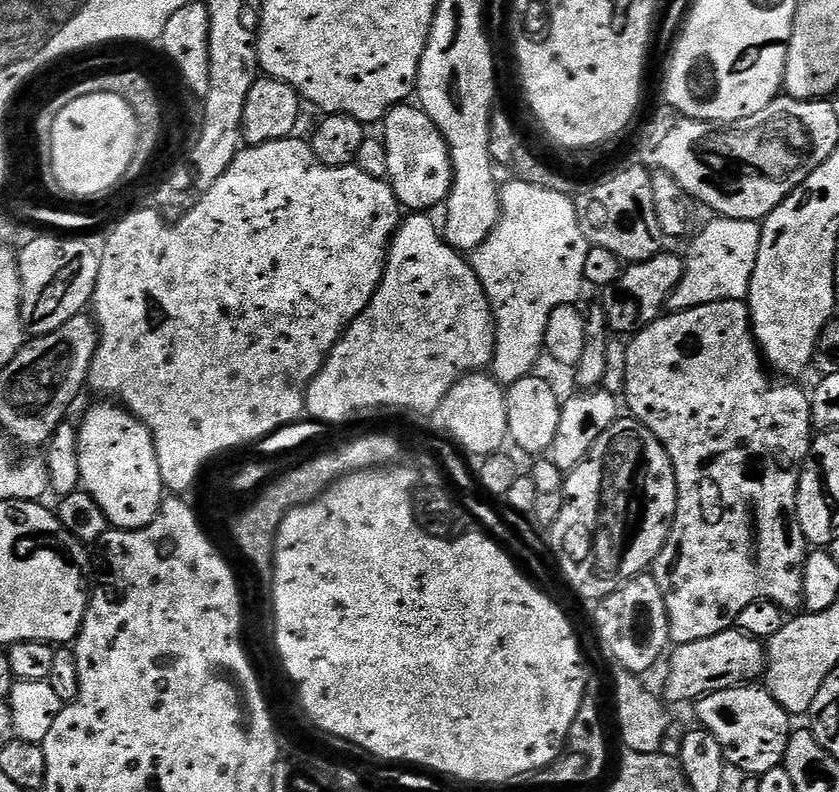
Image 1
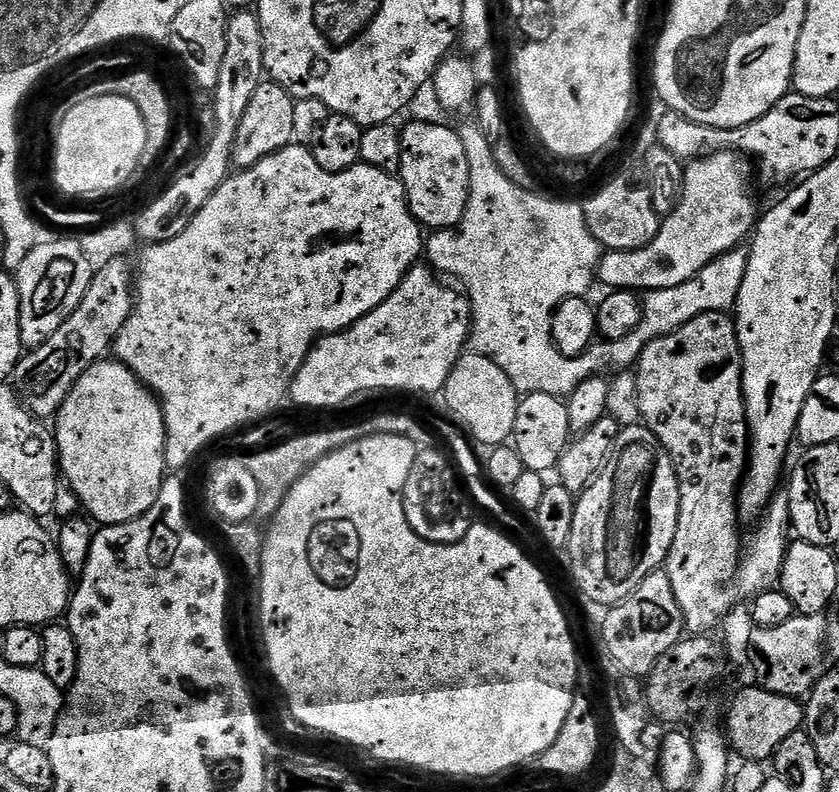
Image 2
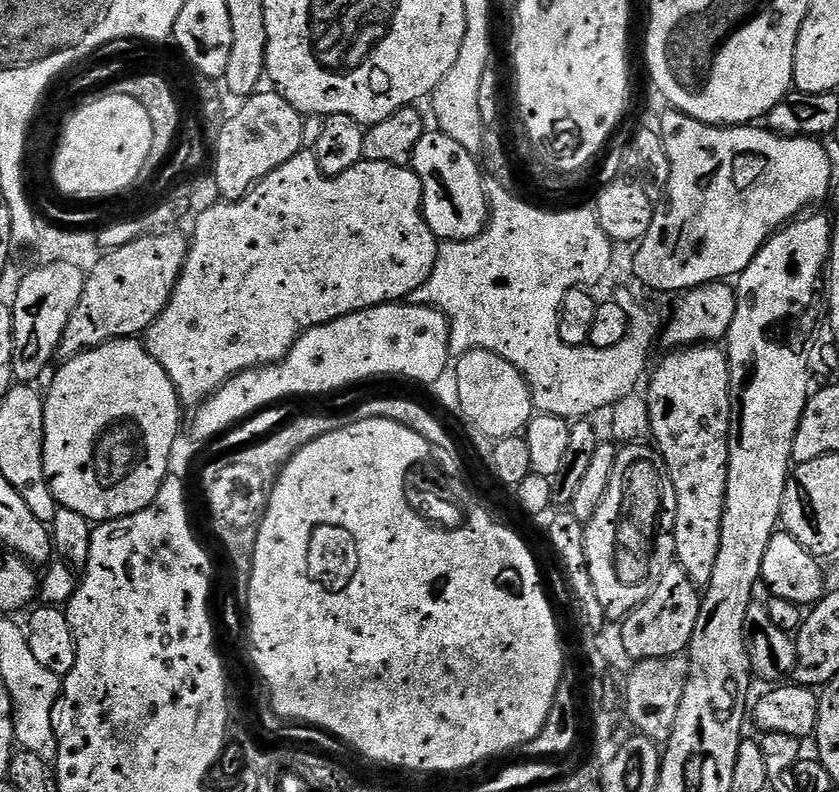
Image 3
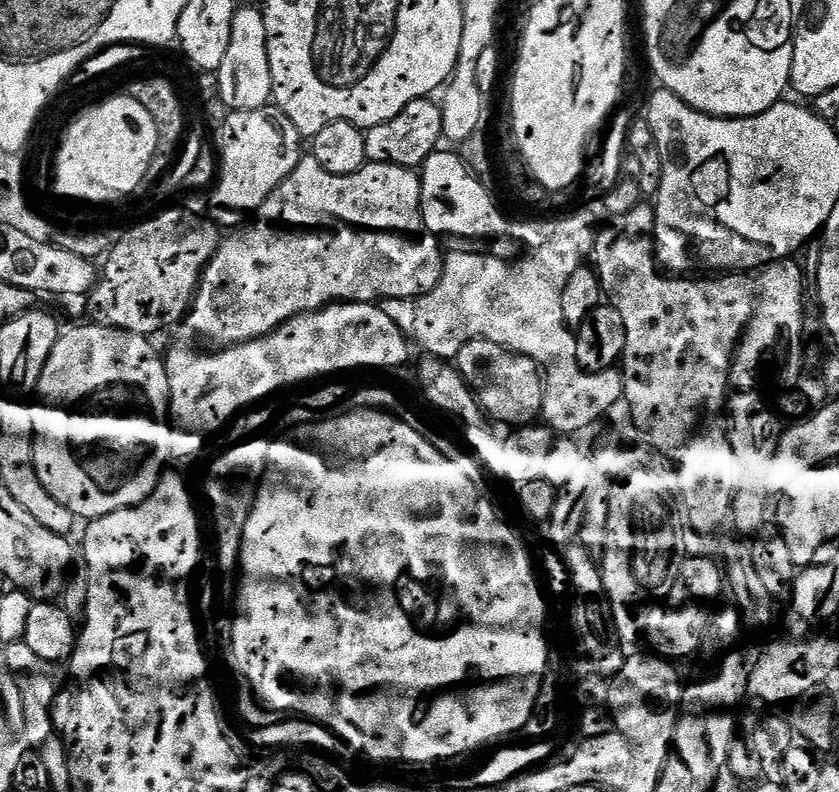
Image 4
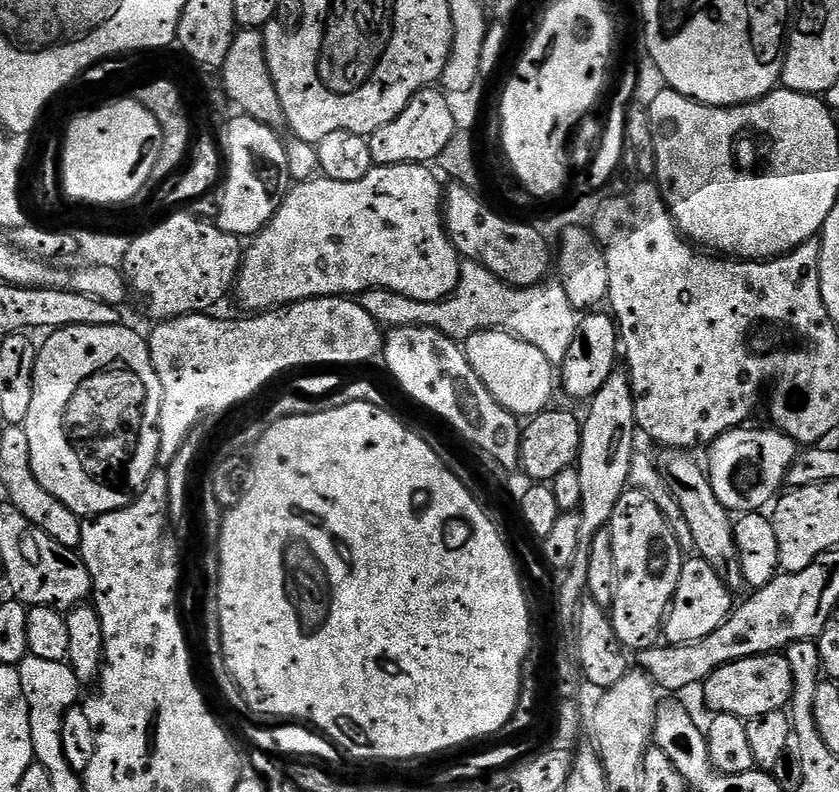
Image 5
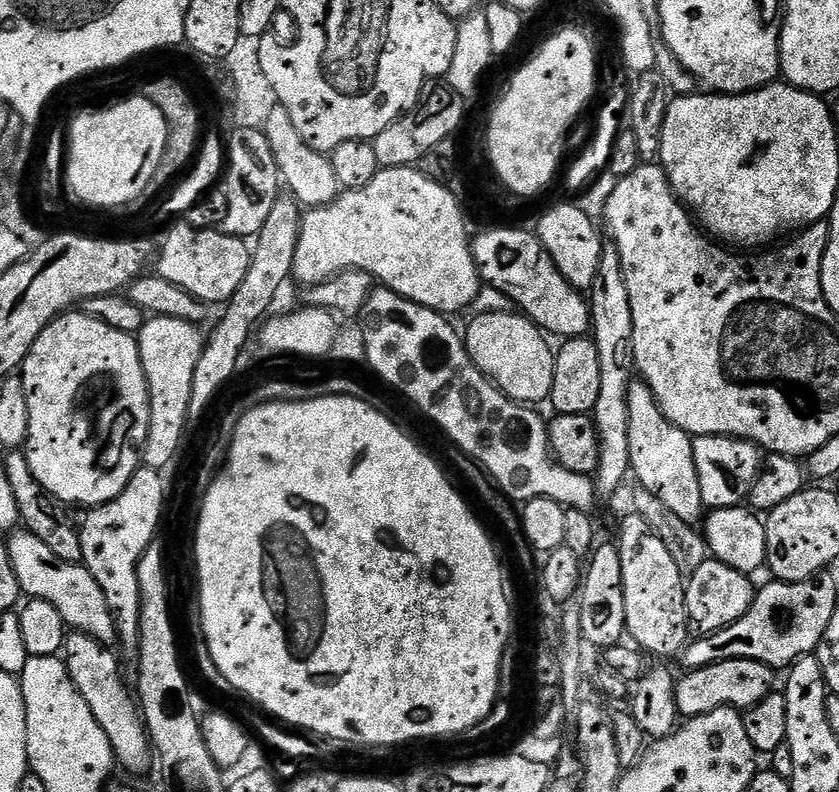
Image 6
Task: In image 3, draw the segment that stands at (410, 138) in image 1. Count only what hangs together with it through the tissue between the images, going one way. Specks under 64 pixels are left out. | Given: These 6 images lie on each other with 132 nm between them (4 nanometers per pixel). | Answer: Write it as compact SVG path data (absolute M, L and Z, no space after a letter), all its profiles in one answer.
M425 131L418 146L414 146L410 167L422 182L424 221L437 241L469 240L488 227L490 209L486 176L481 161L466 146L458 146L458 142L445 132Z

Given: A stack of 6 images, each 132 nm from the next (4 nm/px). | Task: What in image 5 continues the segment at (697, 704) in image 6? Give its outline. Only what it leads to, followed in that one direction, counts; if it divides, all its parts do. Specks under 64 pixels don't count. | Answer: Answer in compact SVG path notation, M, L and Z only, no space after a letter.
M763 652L760 656L747 656L714 669L702 685L704 700L713 709L713 713L725 712L745 722L758 718L762 714L778 712L789 707L792 699L792 671L787 655Z

